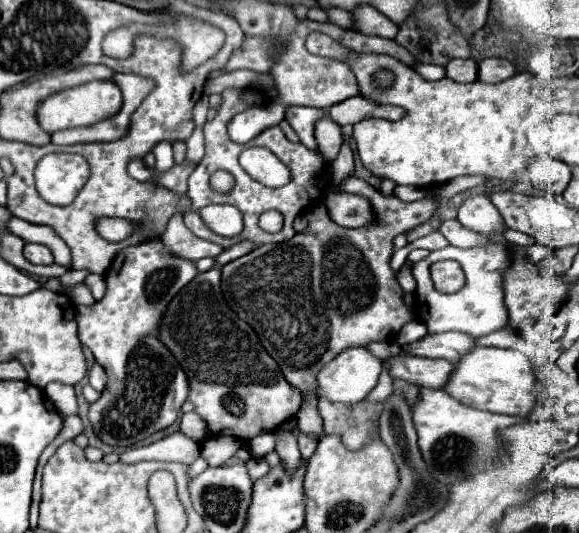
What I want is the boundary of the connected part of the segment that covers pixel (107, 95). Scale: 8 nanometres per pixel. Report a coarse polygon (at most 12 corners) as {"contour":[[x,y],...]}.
{"contour":[[92,80],[38,104],[44,132],[92,126],[122,104],[114,80]]}

